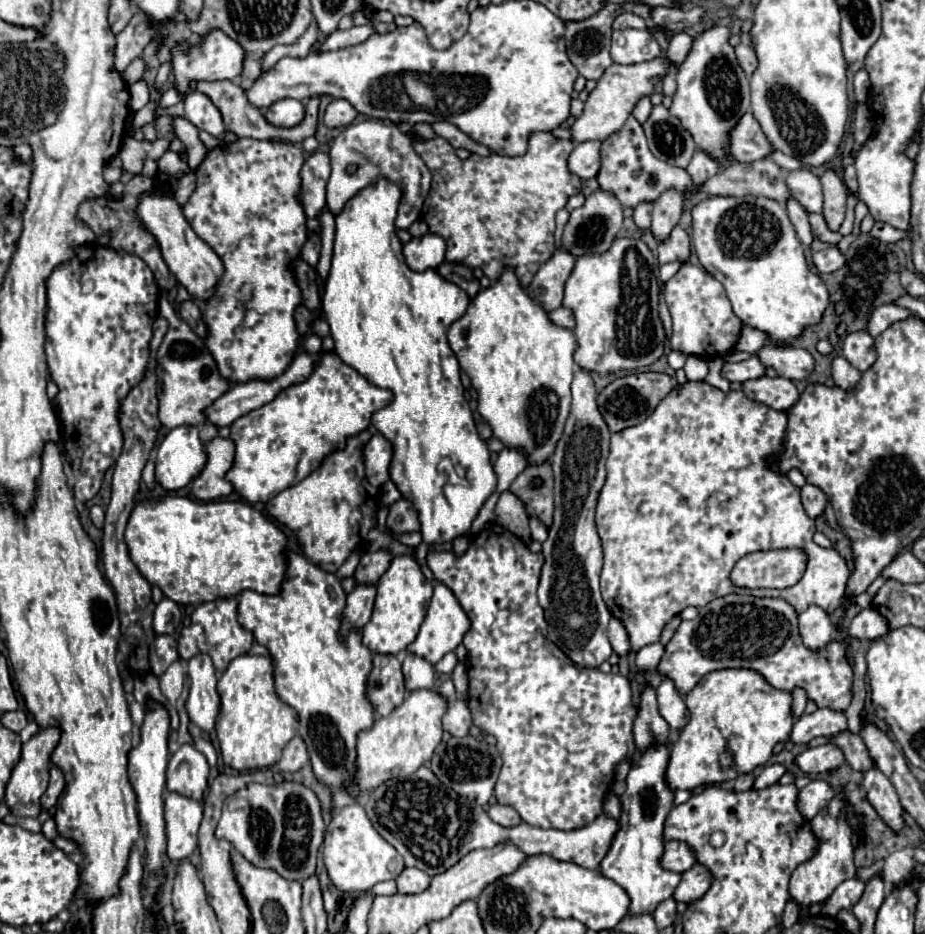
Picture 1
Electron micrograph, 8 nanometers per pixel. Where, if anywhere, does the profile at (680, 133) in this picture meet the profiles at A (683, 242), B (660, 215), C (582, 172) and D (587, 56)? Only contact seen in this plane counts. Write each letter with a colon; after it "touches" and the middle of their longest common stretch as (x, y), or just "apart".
A: apart
B: apart
C: apart
D: apart

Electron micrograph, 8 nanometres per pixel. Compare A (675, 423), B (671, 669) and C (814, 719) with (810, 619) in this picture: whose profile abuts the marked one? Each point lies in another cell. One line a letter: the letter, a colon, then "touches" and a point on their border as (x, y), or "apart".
A: touches (816, 606)
B: touches (802, 641)
C: apart

